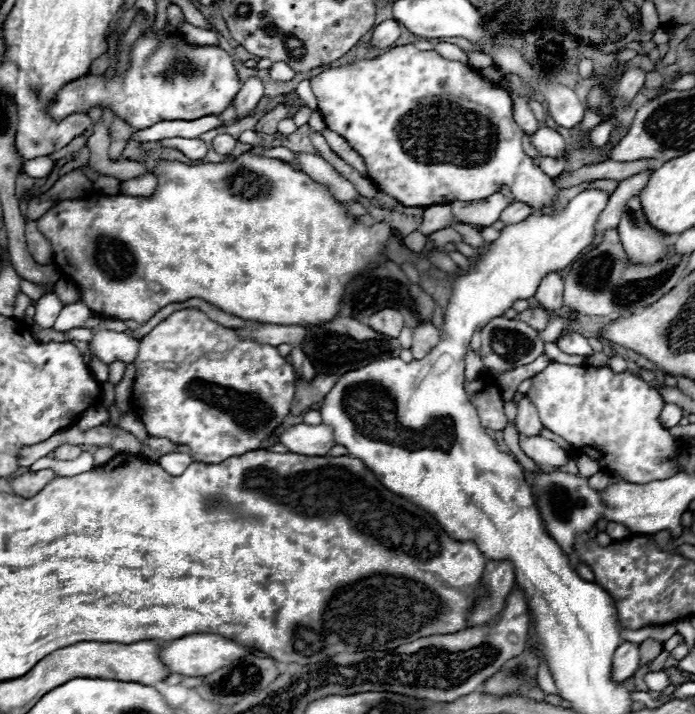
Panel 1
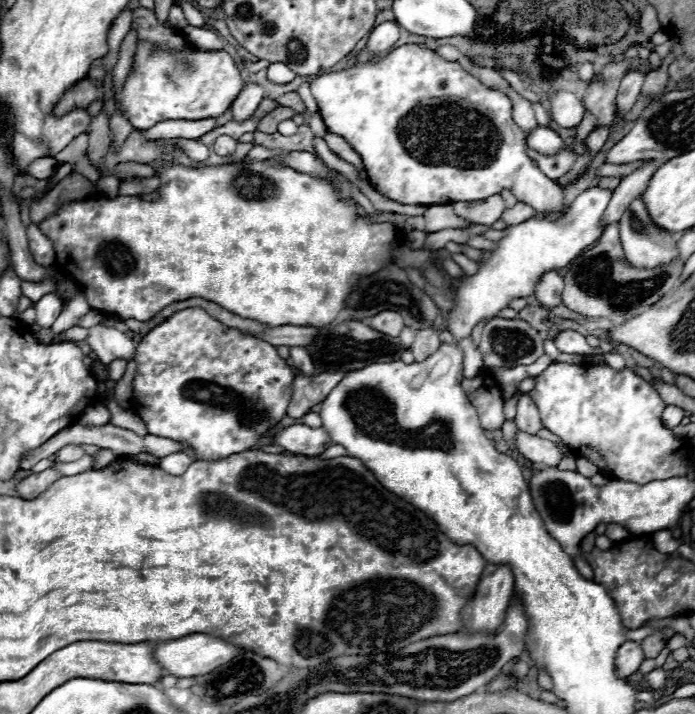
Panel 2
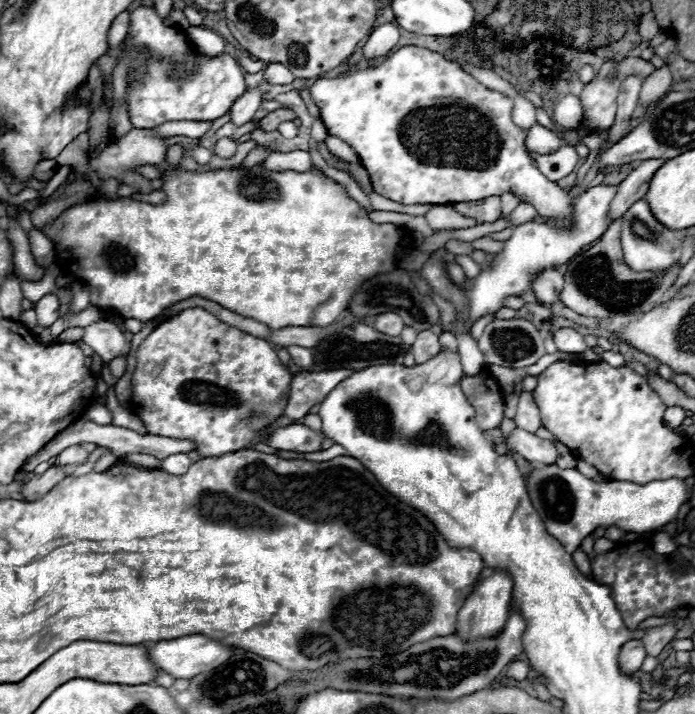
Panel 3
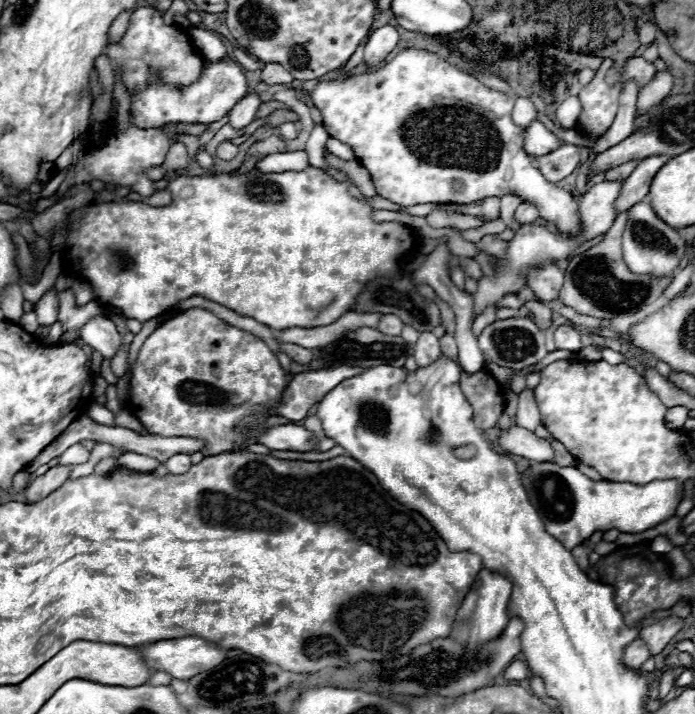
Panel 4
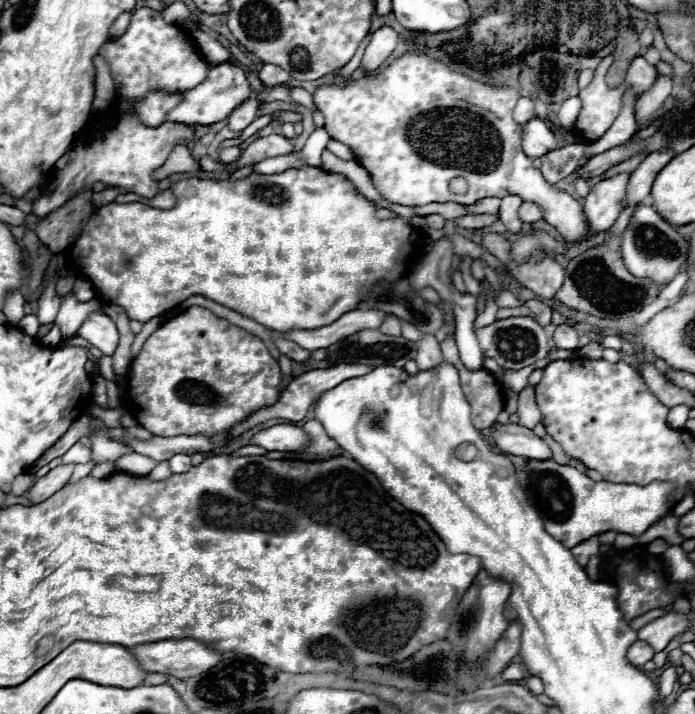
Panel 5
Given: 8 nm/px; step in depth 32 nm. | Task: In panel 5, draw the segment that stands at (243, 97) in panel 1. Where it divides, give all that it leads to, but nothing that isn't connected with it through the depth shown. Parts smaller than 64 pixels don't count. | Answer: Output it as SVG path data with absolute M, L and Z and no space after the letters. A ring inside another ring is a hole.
M250 98L248 102L244 102L244 106L238 106L230 118L228 118L228 128L232 132L242 132L244 128L248 128L254 118L256 118L256 110L258 110L258 98Z

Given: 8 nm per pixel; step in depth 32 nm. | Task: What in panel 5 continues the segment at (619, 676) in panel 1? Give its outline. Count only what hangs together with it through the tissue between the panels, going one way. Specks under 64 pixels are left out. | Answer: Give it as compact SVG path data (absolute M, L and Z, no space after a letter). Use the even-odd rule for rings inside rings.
M636 640L632 646L630 646L630 650L628 650L628 660L634 664L634 666L642 666L642 664L646 664L646 662L650 662L652 658L654 658L654 650L652 650L652 646L648 644L648 642L644 642L644 640Z

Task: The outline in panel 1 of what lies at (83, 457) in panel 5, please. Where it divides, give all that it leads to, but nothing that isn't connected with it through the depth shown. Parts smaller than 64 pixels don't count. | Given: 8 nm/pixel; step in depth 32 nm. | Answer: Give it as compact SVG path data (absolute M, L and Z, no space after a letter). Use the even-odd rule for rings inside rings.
M60 446L60 450L56 450L56 454L52 454L52 458L56 460L74 460L82 454L80 446Z

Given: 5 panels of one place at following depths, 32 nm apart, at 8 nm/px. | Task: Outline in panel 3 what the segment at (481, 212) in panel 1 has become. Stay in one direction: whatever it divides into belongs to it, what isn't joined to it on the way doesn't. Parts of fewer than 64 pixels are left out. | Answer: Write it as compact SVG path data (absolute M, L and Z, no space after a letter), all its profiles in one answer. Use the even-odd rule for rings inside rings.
M490 196L486 200L478 200L478 202L458 202L458 204L454 204L454 208L462 216L470 216L478 222L494 222L502 214L500 196Z

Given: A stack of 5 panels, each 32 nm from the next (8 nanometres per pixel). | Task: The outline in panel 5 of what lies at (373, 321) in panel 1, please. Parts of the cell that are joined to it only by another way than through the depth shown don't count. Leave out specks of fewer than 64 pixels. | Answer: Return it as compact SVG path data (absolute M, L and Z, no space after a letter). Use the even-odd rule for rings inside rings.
M388 316L380 326L380 332L388 336L400 336L400 320L396 316Z

